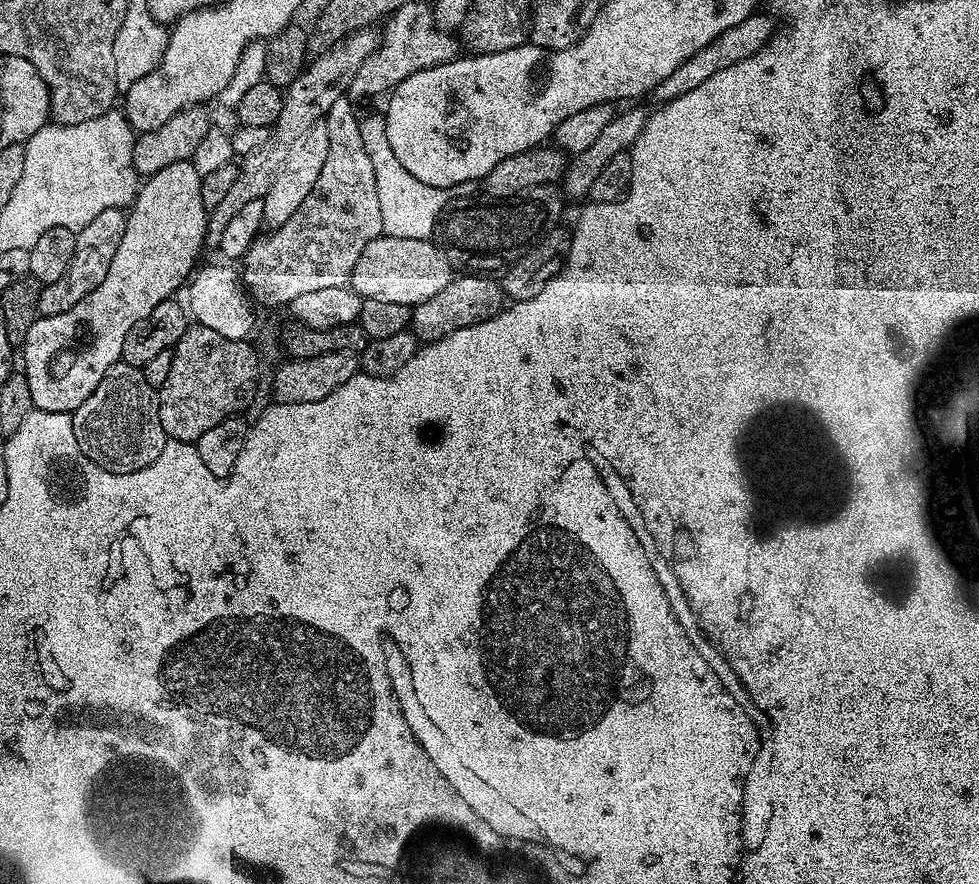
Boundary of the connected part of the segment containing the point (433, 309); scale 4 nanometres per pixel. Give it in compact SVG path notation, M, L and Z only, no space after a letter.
M460 274L452 279L445 289L438 290L434 298L426 298L426 302L412 308L411 331L417 341L431 342L446 338L446 334L454 334L454 330L462 330L466 326L474 326L483 320L494 318L506 307L506 297L499 279L488 274Z

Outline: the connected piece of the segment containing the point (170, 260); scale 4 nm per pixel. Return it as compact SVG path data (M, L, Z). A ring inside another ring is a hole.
M183 160L174 162L174 166L166 166L166 170L158 170L158 174L147 177L139 185L136 199L128 212L126 234L122 234L122 242L118 246L118 254L114 254L114 262L110 262L110 271L106 278L74 310L66 310L66 314L40 316L34 326L30 326L30 334L26 334L26 342L22 349L24 365L22 371L26 382L30 382L30 398L33 409L42 412L75 412L90 394L102 382L106 370L110 370L120 360L122 342L126 342L126 334L130 334L130 326L150 314L154 306L164 300L175 297L180 283L193 275L200 256L200 248L205 247L209 209L202 206L202 182L200 171L191 162Z

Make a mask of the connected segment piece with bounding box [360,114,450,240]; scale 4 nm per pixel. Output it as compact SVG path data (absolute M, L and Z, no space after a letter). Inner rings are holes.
M365 115L360 121L360 129L366 154L370 154L370 163L374 166L374 182L378 182L378 206L382 206L384 235L415 240L429 239L437 231L444 209L449 207L449 189L426 186L426 182L418 182L418 178L414 178L414 174L410 174L410 170L406 170L406 166L398 162L390 146L390 138L386 138L383 115Z

